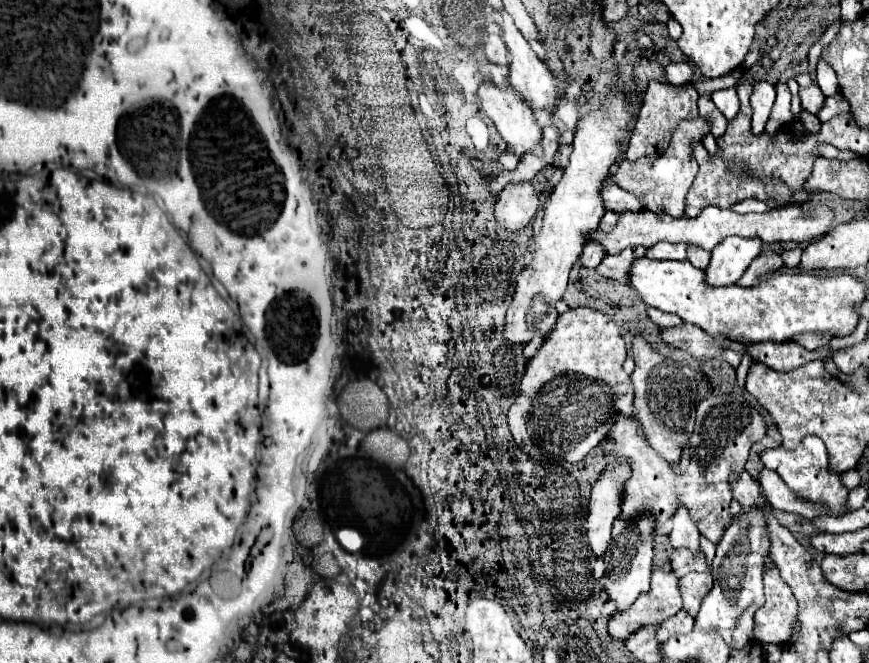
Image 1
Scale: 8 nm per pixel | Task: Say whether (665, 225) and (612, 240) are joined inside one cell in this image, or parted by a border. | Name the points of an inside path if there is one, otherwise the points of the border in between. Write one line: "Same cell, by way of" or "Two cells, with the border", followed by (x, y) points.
Same cell, by way of (641, 225)

